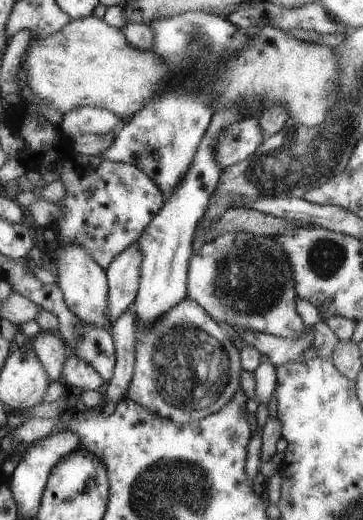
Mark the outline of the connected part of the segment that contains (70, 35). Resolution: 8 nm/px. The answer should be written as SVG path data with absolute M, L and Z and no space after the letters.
M92 16L70 20L56 33L27 45L25 51L20 66L26 73L26 83L36 97L48 103L49 108L64 114L76 107L99 107L118 115L121 124L122 119L130 119L158 91L158 83L162 83L166 73L166 67L154 51L132 49L126 43L121 28L110 26L104 20Z

